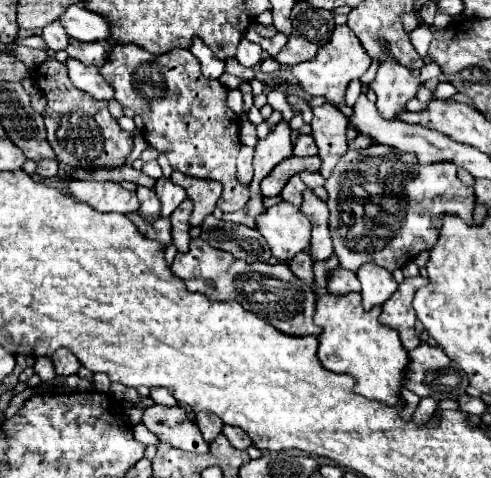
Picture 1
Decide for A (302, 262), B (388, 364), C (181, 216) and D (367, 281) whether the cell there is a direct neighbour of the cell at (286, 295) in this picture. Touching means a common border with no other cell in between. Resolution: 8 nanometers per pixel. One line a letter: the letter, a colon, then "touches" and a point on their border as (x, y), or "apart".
A: touches (297, 276)
B: touches (314, 311)
C: touches (188, 247)
D: apart

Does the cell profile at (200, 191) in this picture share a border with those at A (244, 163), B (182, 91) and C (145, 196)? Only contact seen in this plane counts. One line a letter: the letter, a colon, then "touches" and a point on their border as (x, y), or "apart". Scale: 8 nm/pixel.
A: apart
B: touches (203, 178)
C: apart

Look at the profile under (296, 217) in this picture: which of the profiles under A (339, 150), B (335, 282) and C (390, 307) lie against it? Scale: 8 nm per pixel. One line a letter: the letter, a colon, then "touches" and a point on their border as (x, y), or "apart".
A: apart
B: apart
C: apart

